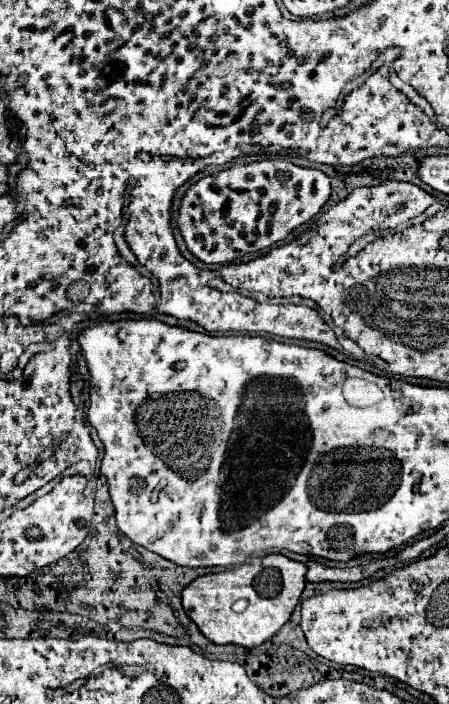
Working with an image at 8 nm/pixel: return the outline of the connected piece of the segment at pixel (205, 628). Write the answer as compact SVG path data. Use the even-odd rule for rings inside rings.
M281 554L253 558L249 564L239 568L195 578L181 594L183 610L211 642L255 648L269 640L291 618L305 588L305 572L305 564ZM239 598L245 598L249 606L243 612L233 612L231 604Z

